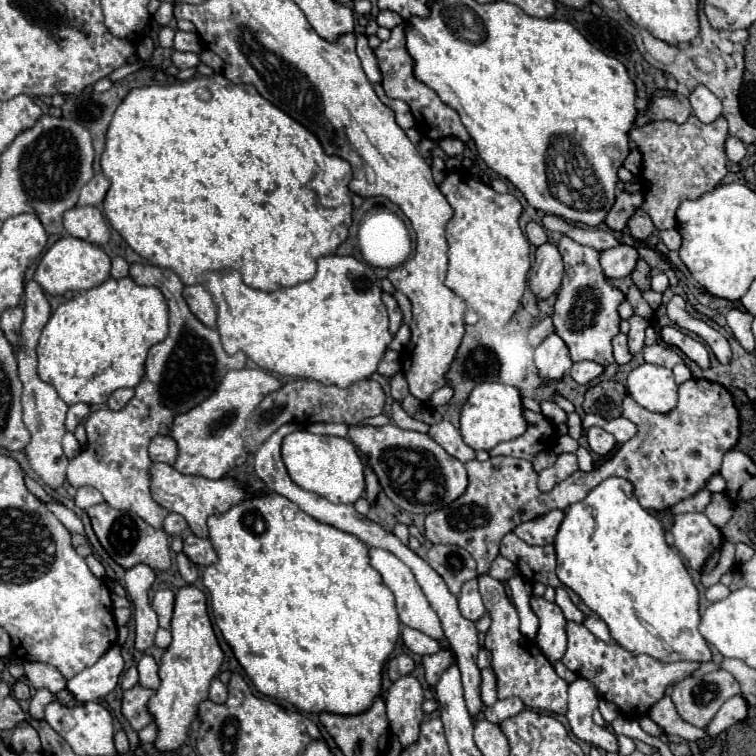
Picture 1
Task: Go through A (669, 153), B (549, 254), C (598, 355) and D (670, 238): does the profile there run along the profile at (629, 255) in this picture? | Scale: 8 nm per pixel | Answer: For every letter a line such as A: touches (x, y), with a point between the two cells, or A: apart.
A: apart
B: apart
C: touches (602, 268)
D: apart

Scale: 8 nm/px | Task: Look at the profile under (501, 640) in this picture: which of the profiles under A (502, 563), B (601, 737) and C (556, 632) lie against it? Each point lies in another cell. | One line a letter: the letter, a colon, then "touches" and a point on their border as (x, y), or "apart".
A: touches (496, 578)
B: touches (567, 698)
C: touches (542, 652)

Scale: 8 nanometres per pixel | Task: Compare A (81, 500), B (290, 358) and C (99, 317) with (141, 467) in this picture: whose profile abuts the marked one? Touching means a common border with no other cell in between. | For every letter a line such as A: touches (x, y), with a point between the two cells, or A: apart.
A: touches (95, 488)
B: touches (225, 350)
C: touches (168, 322)

